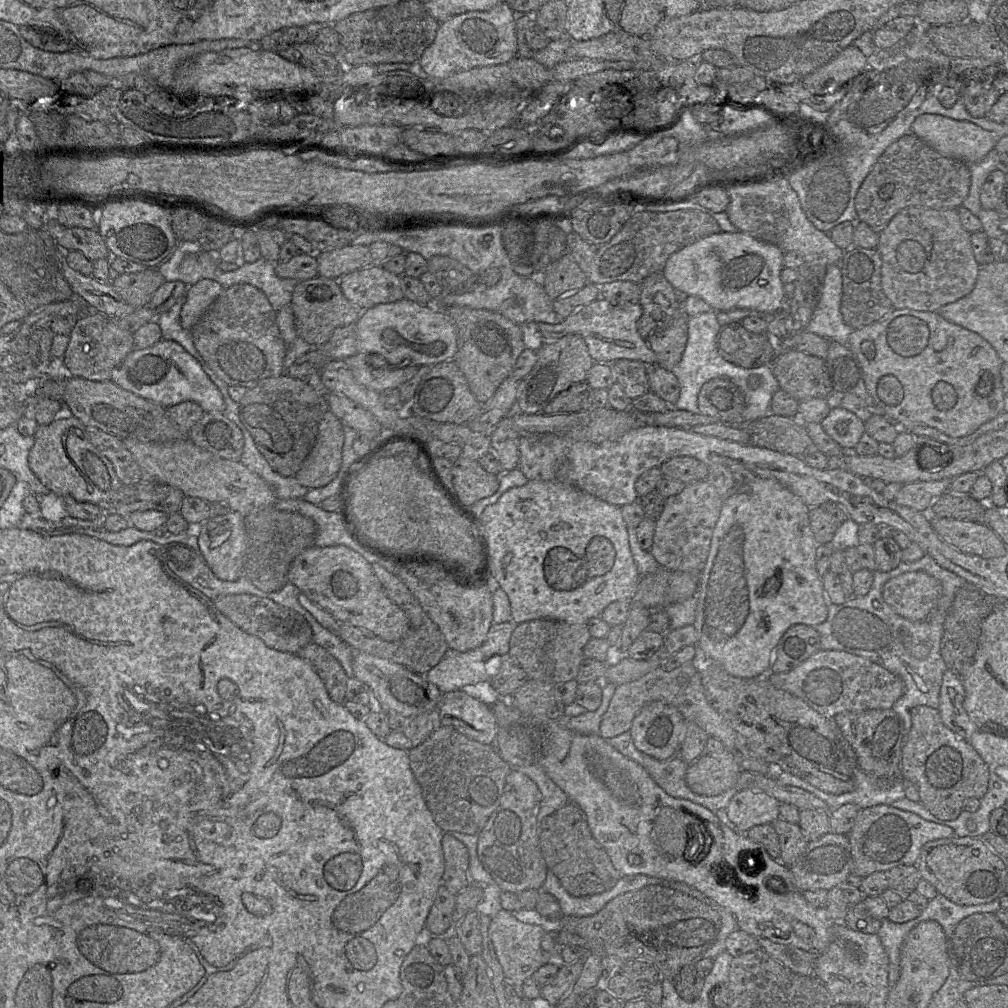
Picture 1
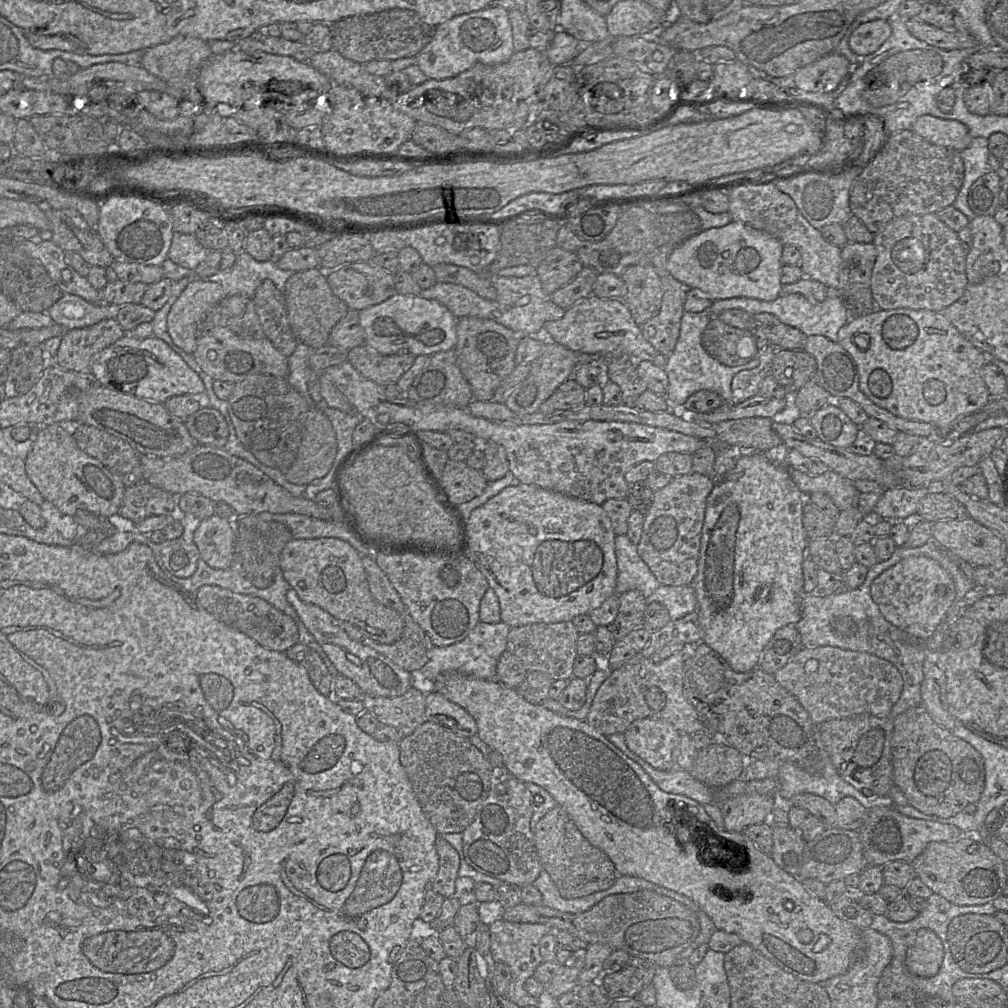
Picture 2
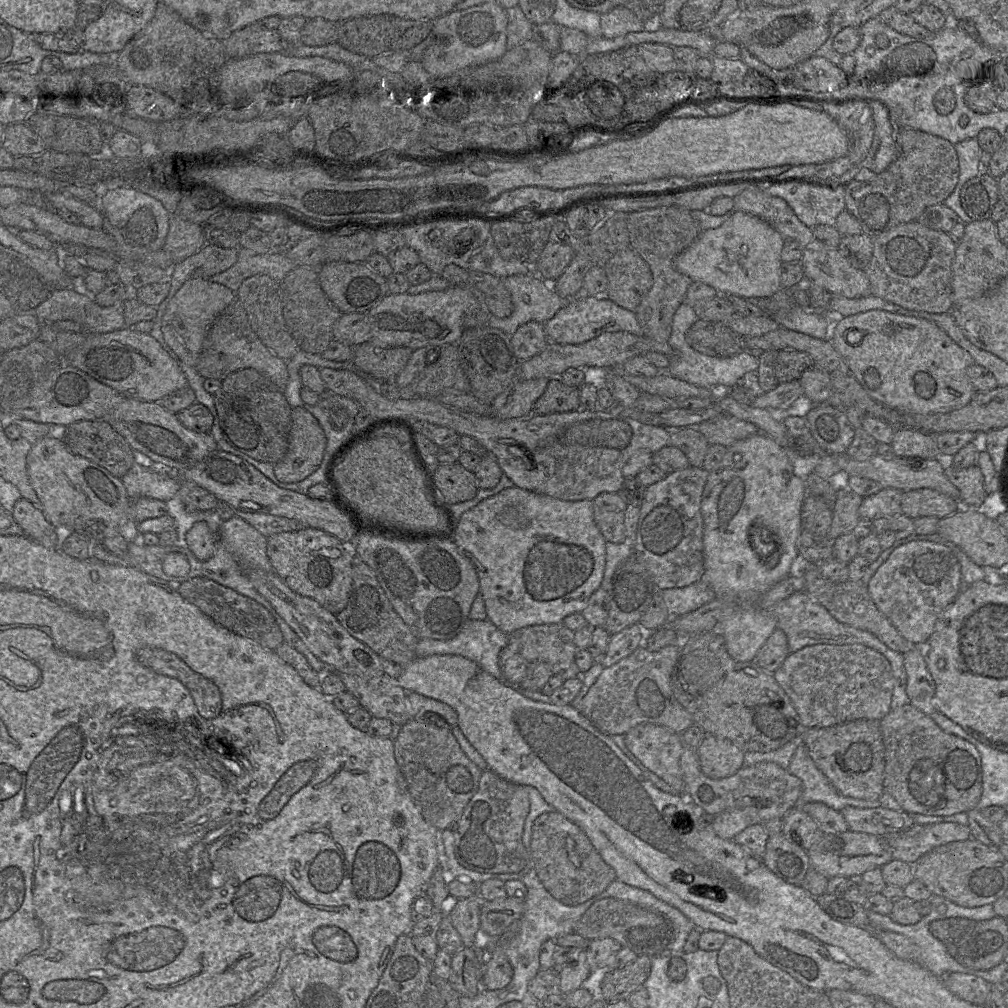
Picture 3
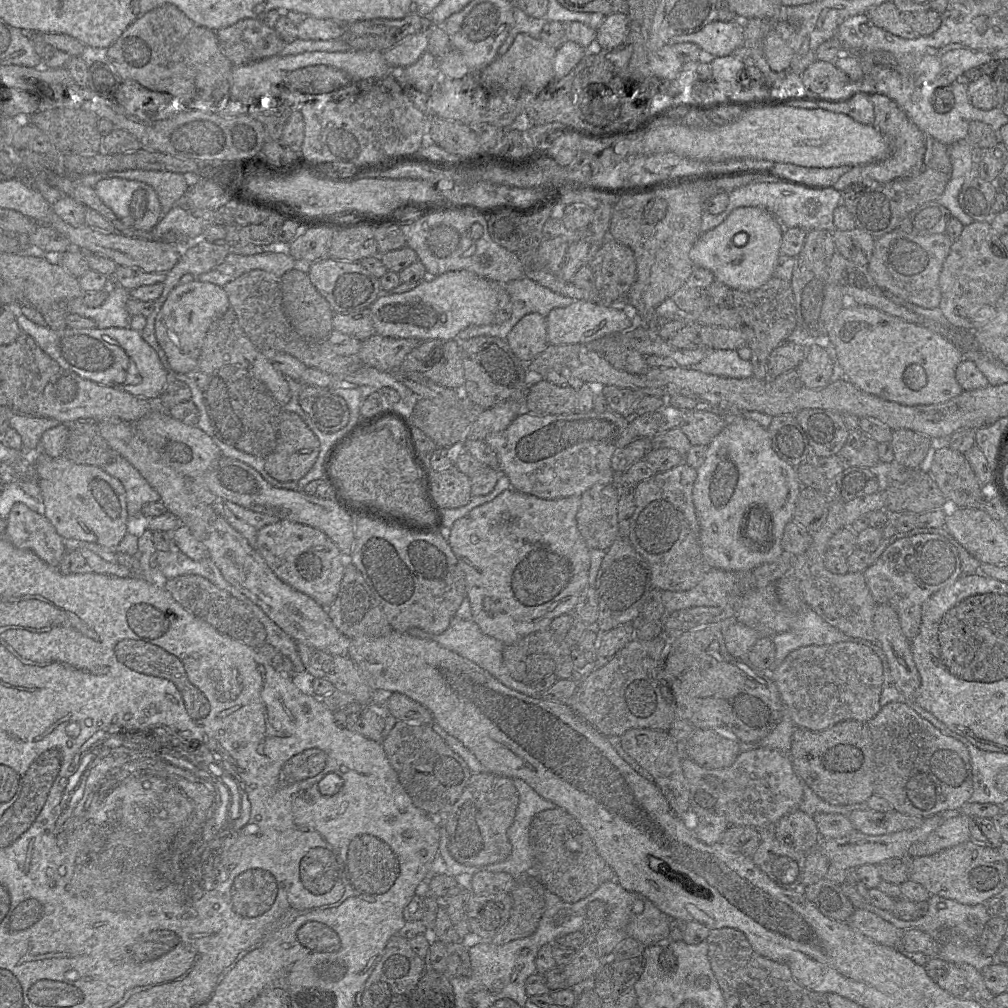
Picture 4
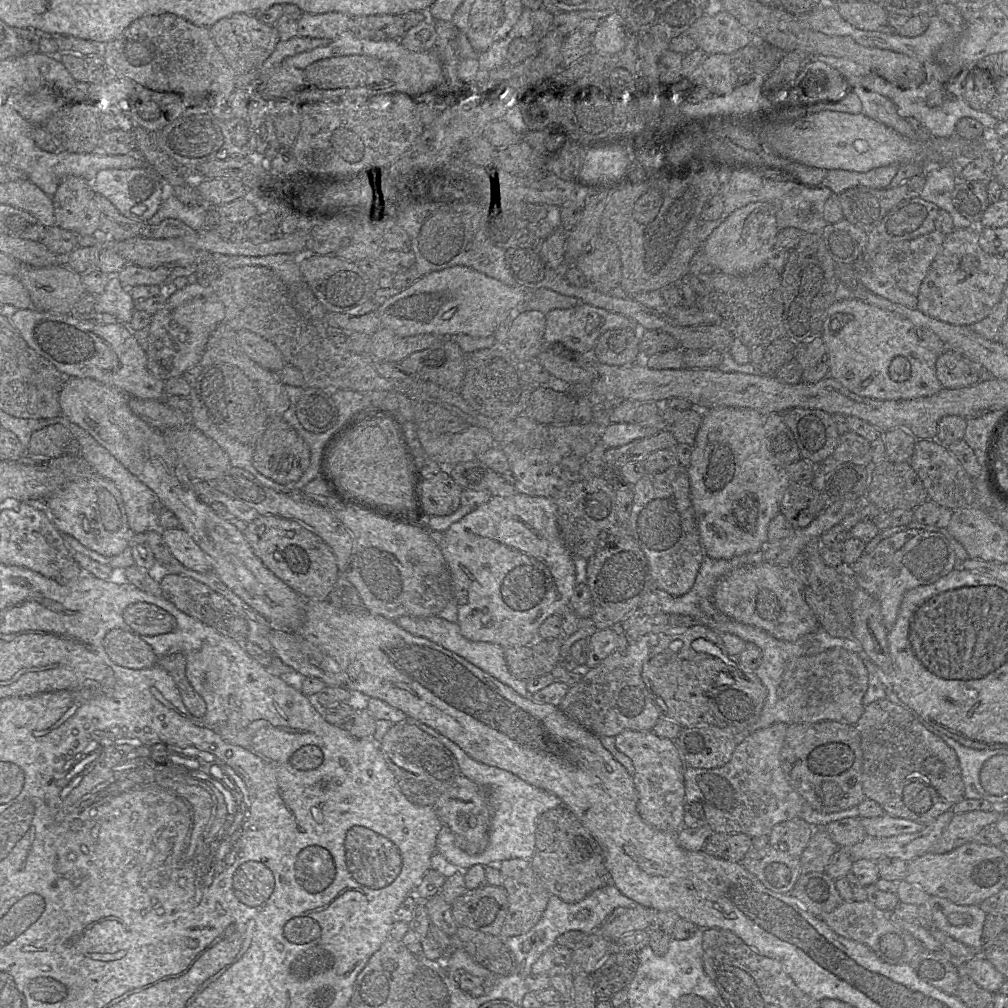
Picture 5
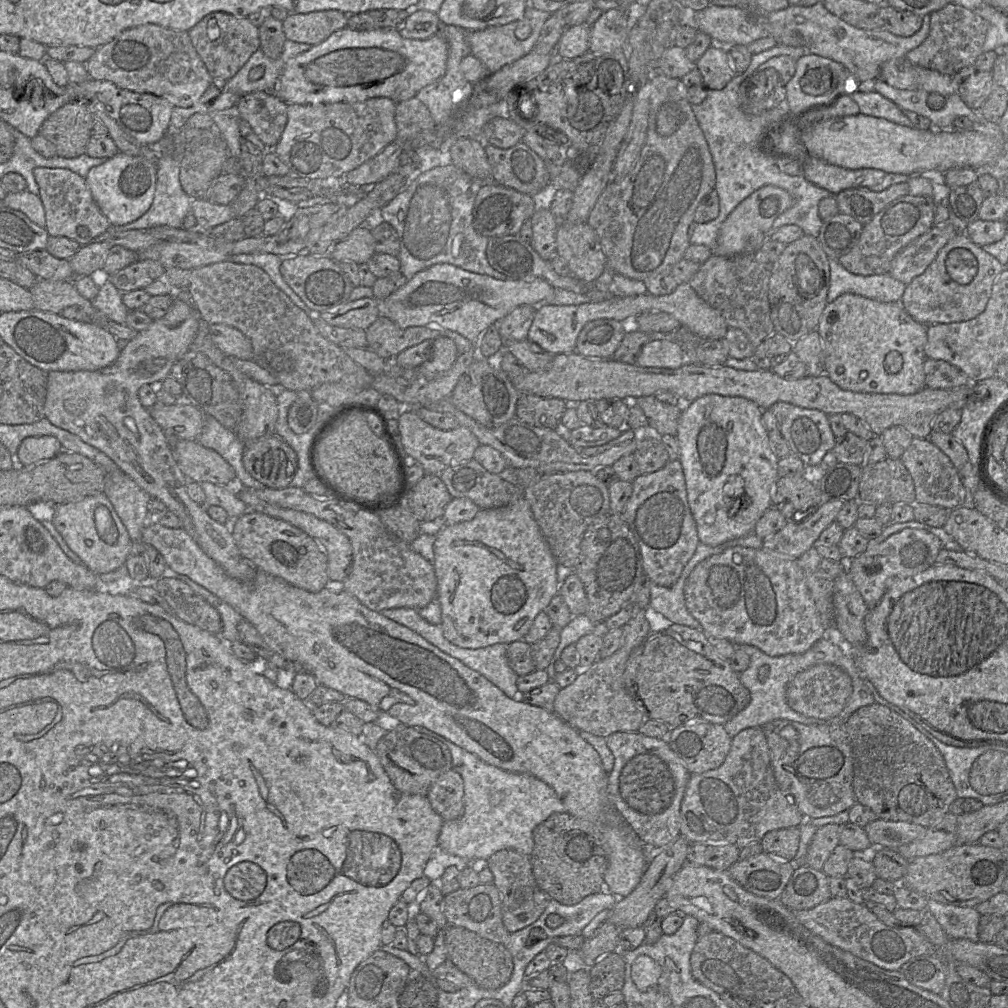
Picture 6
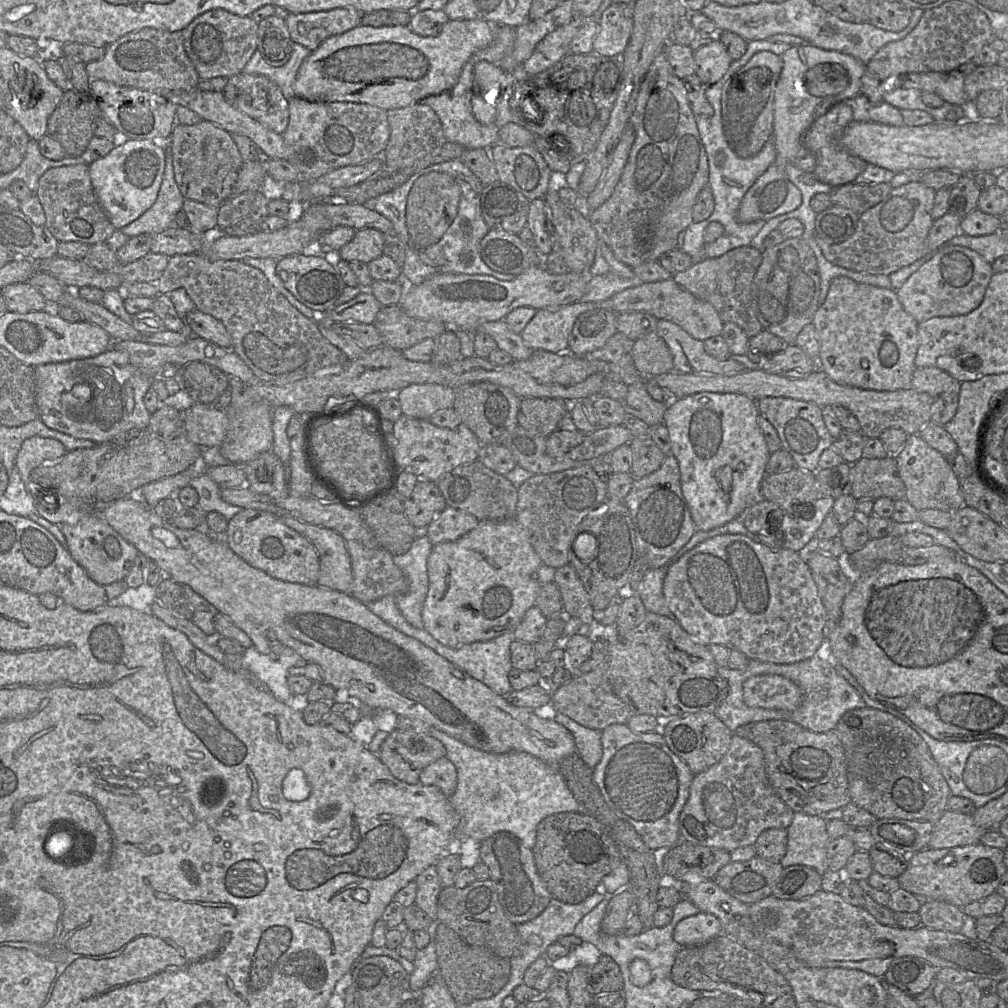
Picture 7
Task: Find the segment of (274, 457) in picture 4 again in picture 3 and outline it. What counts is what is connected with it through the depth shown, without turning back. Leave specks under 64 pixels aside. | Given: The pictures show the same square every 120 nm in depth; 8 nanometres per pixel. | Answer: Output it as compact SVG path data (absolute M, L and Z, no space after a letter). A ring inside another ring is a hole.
M292 408L288 449L273 467L276 478L287 484L307 478L320 466L326 443L317 419L304 408Z

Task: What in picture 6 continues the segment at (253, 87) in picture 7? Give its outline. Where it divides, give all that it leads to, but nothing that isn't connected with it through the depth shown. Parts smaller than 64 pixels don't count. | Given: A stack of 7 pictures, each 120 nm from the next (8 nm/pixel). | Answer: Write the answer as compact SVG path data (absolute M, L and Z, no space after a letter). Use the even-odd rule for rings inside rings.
M258 91L241 97L236 109L266 147L274 149L287 124L287 103L273 93Z

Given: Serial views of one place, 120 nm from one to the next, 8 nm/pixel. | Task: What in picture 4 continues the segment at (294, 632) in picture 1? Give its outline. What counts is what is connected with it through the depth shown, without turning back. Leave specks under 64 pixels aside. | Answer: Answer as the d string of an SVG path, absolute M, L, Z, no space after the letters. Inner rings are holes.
M182 575L168 579L164 588L186 610L228 635L254 649L266 643L266 630L251 610L228 592L217 588L200 575Z

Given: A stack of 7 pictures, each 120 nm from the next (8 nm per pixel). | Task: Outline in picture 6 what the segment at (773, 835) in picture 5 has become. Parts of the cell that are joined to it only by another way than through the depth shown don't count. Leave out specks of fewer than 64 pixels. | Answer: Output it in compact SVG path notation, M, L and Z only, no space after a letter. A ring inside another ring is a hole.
M799 827L772 830L766 833L760 842L762 852L779 860L792 861L799 847Z

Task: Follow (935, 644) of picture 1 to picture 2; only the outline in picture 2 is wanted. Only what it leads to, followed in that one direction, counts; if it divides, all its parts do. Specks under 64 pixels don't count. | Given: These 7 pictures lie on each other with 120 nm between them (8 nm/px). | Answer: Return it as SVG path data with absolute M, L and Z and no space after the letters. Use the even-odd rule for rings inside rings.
M931 539L919 547L897 546L888 560L879 561L868 568L864 582L856 589L847 589L840 594L821 595L815 591L804 595L801 600L801 619L794 624L801 635L804 647L834 646L845 650L867 652L892 663L903 679L901 695L890 712L892 717L912 707L922 705L923 664L928 650L924 647L922 640L899 629L884 618L871 597L870 588L874 579L884 570L910 556L926 556L937 561L952 576L957 598L965 595L979 595L980 589L961 569L959 561Z

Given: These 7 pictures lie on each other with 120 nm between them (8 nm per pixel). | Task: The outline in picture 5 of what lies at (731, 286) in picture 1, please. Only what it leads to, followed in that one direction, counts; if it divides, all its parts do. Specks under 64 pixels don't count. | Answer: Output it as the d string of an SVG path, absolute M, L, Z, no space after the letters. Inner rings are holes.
M752 202L733 211L702 244L701 250L707 256L715 271L730 275L746 275L766 264L775 247L779 228L775 209L768 202Z

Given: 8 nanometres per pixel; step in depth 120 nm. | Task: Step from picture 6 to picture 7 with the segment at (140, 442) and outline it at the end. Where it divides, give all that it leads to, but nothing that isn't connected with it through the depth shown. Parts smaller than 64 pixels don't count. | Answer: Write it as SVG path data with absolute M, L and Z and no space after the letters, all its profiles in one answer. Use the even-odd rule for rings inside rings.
M110 348L92 358L38 365L33 368L35 400L38 417L49 428L95 444L125 445L149 424L151 414L144 404L144 396L152 379L130 363L128 353Z

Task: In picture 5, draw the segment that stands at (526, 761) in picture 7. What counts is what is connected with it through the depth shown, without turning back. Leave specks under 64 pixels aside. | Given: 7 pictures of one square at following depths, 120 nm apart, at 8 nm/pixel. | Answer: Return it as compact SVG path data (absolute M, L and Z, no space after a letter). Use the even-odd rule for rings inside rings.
M434 730L440 741L455 756L461 775L467 777L484 789L487 789L491 800L491 821L489 828L489 842L485 850L479 854L470 855L463 851L456 843L455 836L447 825L442 825L437 839L436 852L439 852L448 862L458 870L467 870L473 865L498 865L502 861L520 858L531 860L535 852L535 831L538 817L552 808L562 804L556 795L539 789L518 776L506 770L489 766L470 757L457 744Z

